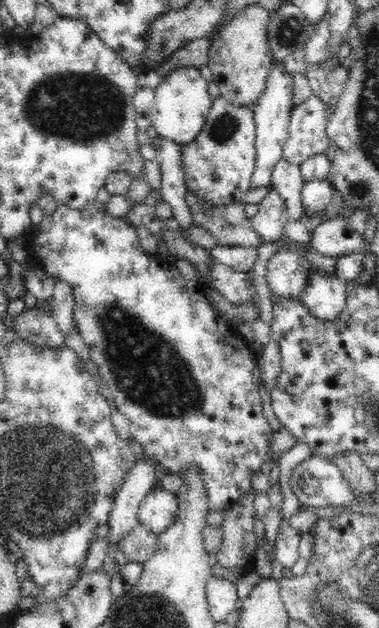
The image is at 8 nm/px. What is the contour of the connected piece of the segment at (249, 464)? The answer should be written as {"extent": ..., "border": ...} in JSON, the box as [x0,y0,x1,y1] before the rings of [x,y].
{"extent":[26,204,273,511],"border":[[[58,204],[56,211],[50,216],[44,215],[44,220],[40,225],[32,225],[32,229],[26,235],[29,244],[34,244],[40,252],[43,271],[46,275],[66,281],[72,287],[74,294],[74,323],[75,330],[82,336],[86,346],[90,348],[90,358],[94,360],[99,369],[99,374],[106,380],[109,390],[112,393],[117,409],[130,420],[129,431],[135,437],[135,441],[140,443],[146,457],[152,463],[162,463],[162,467],[168,473],[177,474],[184,477],[194,466],[203,476],[203,481],[208,492],[208,511],[228,511],[242,495],[251,487],[252,477],[260,472],[260,467],[266,461],[268,455],[269,436],[273,433],[270,423],[266,420],[262,412],[262,397],[258,392],[259,381],[254,377],[258,361],[258,353],[254,349],[251,341],[245,339],[237,330],[237,327],[228,324],[228,321],[210,304],[204,293],[204,287],[200,282],[185,281],[179,273],[175,262],[169,262],[165,255],[155,253],[150,255],[140,244],[135,227],[131,226],[123,218],[114,218],[107,212],[103,213],[93,206],[84,210],[70,209],[62,204]]]}

